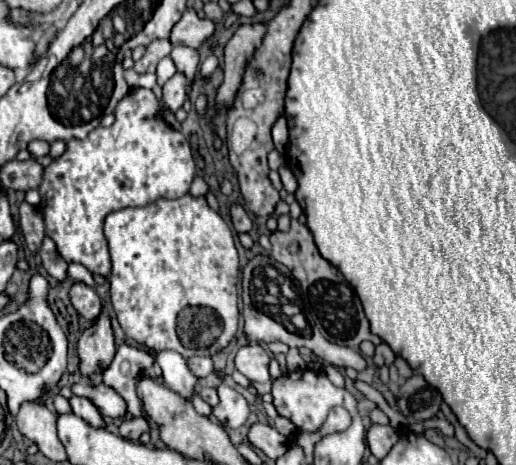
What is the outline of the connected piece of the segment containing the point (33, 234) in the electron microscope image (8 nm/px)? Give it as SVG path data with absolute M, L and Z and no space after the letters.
M28 202L20 204L20 228L22 228L28 250L38 252L46 234L44 234L42 212L36 206L30 206Z

